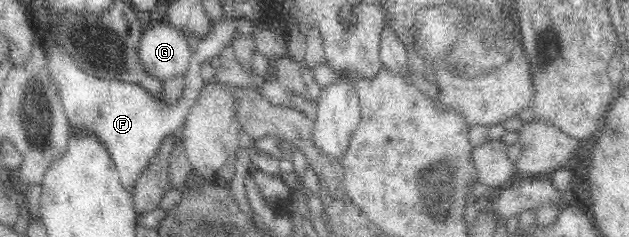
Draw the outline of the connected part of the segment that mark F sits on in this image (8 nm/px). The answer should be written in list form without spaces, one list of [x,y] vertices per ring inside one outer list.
[[[225,17],[211,26],[205,38],[201,39],[195,50],[192,50],[186,70],[187,84],[175,104],[167,104],[155,98],[149,91],[133,82],[103,80],[85,74],[77,68],[60,46],[47,50],[45,48],[45,53],[47,53],[47,67],[53,77],[53,83],[59,89],[69,126],[73,129],[85,127],[105,143],[120,174],[120,182],[123,187],[131,191],[160,150],[161,142],[184,126],[189,109],[196,102],[199,90],[207,81],[200,75],[201,64],[217,57],[223,45],[229,39],[233,40],[237,34],[235,17]]]

